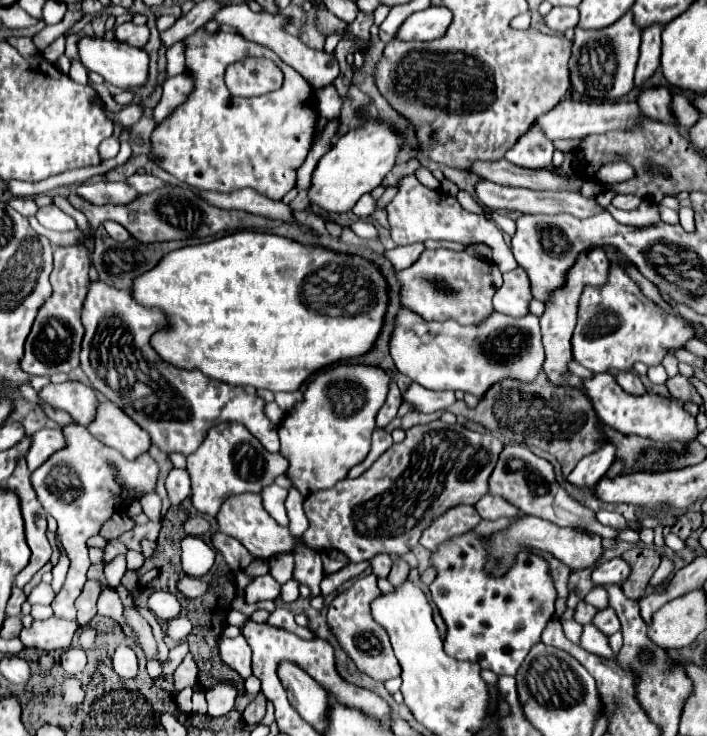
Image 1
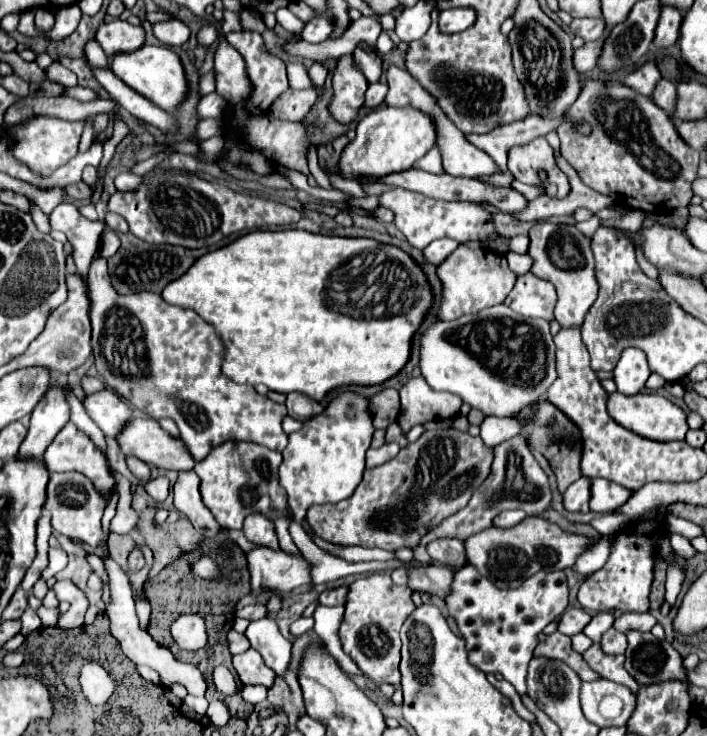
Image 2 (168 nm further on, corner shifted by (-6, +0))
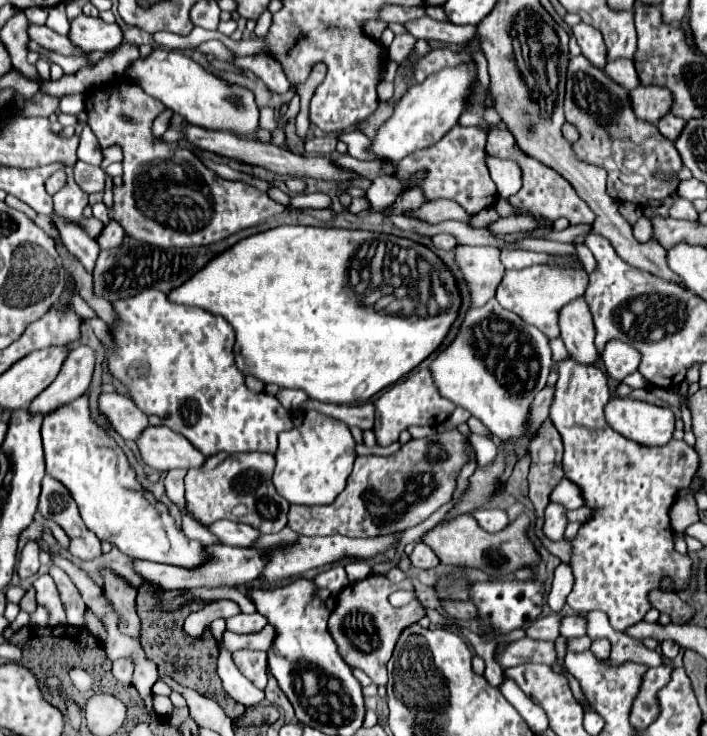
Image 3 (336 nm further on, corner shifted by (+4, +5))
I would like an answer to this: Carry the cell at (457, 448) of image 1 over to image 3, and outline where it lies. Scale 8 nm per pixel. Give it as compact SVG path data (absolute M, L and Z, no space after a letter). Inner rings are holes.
M454 429L454 431L434 433L434 435L424 437L424 439L410 439L408 443L404 443L404 445L400 447L400 451L396 451L394 455L388 455L390 459L372 459L372 457L378 457L378 455L370 455L370 457L356 457L356 463L354 463L354 469L352 469L350 477L348 477L348 483L346 483L344 491L342 491L342 493L334 499L334 503L330 503L330 505L322 505L322 507L290 505L290 529L292 529L292 531L296 531L298 535L336 535L336 533L340 533L340 535L346 535L346 537L350 537L350 535L370 535L370 537L374 537L374 535L400 533L400 531L404 531L404 529L416 527L418 523L426 521L432 513L436 513L442 505L446 505L446 503L452 499L452 495L454 495L454 491L456 491L456 477L458 477L460 469L462 469L468 461L472 461L472 459L476 457L476 451L474 451L474 447L470 445L470 441L468 441L462 433L458 433L458 431Z

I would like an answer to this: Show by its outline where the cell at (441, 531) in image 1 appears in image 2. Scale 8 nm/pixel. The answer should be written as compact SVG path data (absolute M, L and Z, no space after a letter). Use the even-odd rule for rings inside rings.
M434 540L426 550L434 564L444 564L448 568L462 568L466 564L462 540Z

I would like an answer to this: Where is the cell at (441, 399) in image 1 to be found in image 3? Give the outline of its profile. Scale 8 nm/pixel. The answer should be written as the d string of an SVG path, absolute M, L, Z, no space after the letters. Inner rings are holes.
M420 369L420 371L404 377L404 381L398 381L392 387L388 387L376 399L376 421L374 421L376 441L378 441L378 445L390 445L390 443L398 441L400 431L408 429L410 425L440 425L452 415L454 409L456 409L456 405L438 393L434 381L430 377L430 371Z

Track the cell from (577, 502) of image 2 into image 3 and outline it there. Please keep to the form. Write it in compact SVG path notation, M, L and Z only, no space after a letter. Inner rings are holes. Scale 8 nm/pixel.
M550 503L546 507L546 523L544 523L544 535L552 541L562 539L566 525L568 525L568 517L566 517L566 507L562 507L560 503Z

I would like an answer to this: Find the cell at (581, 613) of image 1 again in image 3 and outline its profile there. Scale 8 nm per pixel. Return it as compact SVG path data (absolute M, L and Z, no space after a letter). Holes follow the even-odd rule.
M552 613L546 617L538 617L528 629L526 635L532 639L544 639L544 641L556 641L560 637L560 623L562 615Z

